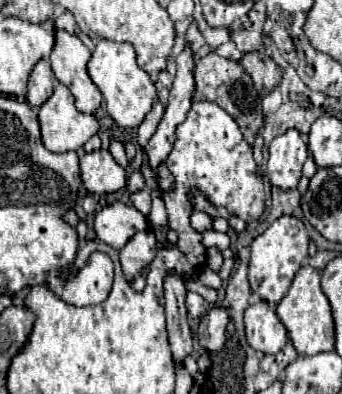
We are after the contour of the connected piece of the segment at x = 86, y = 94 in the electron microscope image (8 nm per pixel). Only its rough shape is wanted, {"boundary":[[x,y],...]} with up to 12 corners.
{"boundary":[[54,30],[50,64],[76,108],[94,114],[102,92],[88,76],[92,52],[76,34]]}

